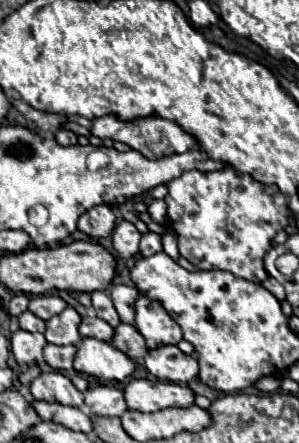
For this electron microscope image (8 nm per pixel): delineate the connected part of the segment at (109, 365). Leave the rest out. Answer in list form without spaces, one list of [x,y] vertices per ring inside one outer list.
[[[82,339],[74,359],[74,369],[102,381],[124,381],[134,373],[136,361],[106,341]]]

